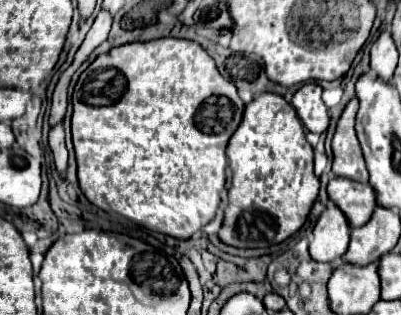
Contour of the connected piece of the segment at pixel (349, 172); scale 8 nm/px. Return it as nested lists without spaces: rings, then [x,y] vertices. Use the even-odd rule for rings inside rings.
[[[352,99],[340,117],[334,139],[332,139],[332,153],[334,153],[332,171],[336,177],[368,183],[368,171],[364,165],[362,147],[354,129],[356,113],[358,113],[358,99]]]

